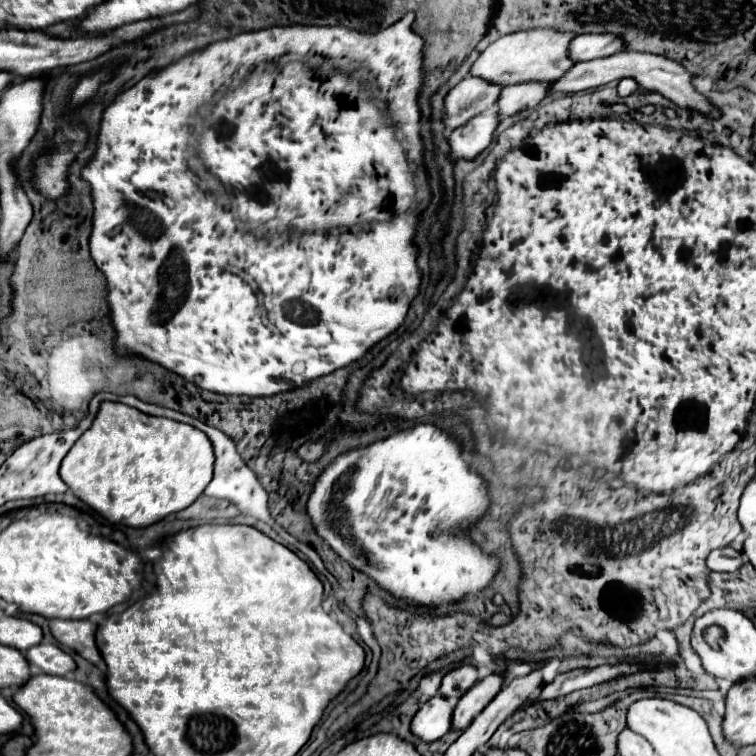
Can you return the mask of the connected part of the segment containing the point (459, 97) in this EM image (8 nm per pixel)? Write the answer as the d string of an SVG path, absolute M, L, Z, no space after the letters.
M464 78L462 82L458 82L444 98L446 130L454 130L466 124L470 118L492 108L500 90L500 86L486 84L480 78Z

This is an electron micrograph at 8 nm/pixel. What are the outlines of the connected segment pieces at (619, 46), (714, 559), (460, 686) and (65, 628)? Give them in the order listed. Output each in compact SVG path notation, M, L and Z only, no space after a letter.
M582 34L570 42L570 60L586 62L594 58L612 56L624 50L624 42L614 34Z
M730 546L714 550L712 554L708 554L706 564L710 570L718 570L718 572L734 572L742 566L742 554Z
M462 664L454 670L450 670L444 678L442 678L442 688L440 692L448 698L460 698L474 682L478 680L478 670L472 664Z
M52 620L50 630L60 644L72 648L82 658L92 662L96 668L104 670L104 660L94 640L96 626L90 620Z

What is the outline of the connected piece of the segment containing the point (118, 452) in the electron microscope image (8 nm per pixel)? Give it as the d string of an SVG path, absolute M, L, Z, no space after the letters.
M102 402L92 426L76 440L74 448L70 448L70 452L64 456L60 476L82 502L102 514L108 522L142 528L162 520L172 512L188 508L210 484L212 466L212 444L208 436L198 432L198 428L170 418L148 416L120 402Z

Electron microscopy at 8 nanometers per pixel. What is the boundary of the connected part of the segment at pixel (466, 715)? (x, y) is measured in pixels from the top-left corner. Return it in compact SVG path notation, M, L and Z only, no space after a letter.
M492 672L486 678L478 680L456 704L452 728L466 728L500 692L504 684L504 672Z

